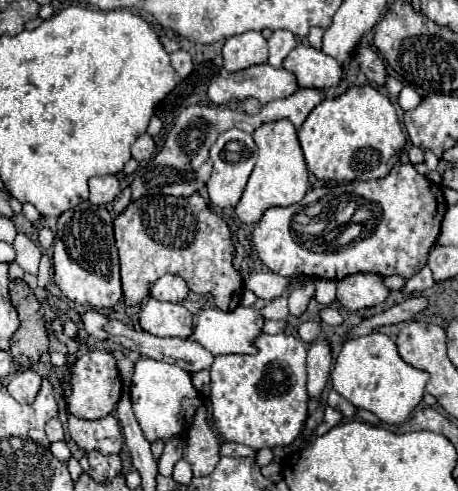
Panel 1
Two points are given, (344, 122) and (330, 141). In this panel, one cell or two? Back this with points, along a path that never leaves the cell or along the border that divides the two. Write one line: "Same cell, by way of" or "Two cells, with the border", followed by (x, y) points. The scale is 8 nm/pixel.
Same cell, by way of (331, 142)

